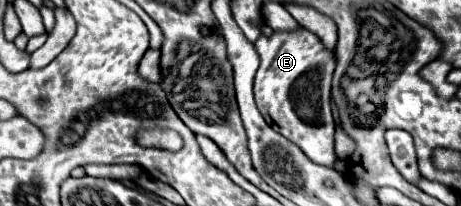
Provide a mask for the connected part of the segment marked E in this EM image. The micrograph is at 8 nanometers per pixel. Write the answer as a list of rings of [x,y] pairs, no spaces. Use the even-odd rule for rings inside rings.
[[[297,27],[295,31],[273,31],[271,37],[261,35],[255,41],[255,49],[261,57],[261,65],[255,75],[255,101],[261,115],[267,123],[275,125],[283,137],[293,141],[313,163],[331,167],[337,159],[333,151],[335,121],[331,115],[331,77],[337,65],[335,53],[327,53],[327,47],[319,43],[319,37],[315,37],[303,27]]]

